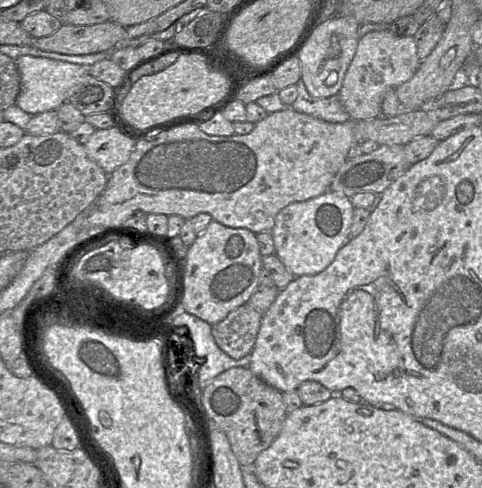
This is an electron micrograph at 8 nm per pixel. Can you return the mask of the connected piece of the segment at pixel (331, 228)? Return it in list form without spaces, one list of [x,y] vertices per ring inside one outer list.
[[[331,191],[287,205],[276,215],[270,231],[276,256],[294,277],[322,272],[347,242],[353,211],[354,207],[348,197]]]

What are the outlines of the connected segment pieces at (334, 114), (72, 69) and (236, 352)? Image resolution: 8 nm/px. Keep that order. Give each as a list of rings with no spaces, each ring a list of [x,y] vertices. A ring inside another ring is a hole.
[[[301,79],[296,83],[296,85],[298,90],[298,96],[291,106],[286,107],[291,107],[297,112],[311,115],[330,123],[343,123],[350,119],[348,112],[339,100],[338,94],[328,98],[315,98],[308,93],[305,84]]]
[[[23,55],[15,62],[20,75],[20,92],[15,104],[32,116],[45,111],[57,110],[68,100],[72,88],[89,74],[88,67],[84,65],[45,57]]]
[[[248,303],[231,311],[222,321],[212,325],[217,346],[238,360],[251,353],[261,324],[262,314]]]

